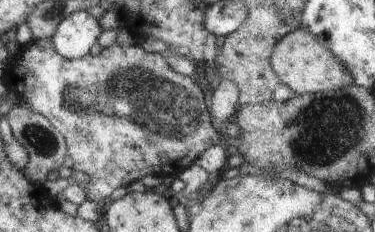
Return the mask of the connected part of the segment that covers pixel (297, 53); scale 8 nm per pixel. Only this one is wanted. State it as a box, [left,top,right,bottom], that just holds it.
[272,28,356,94]

